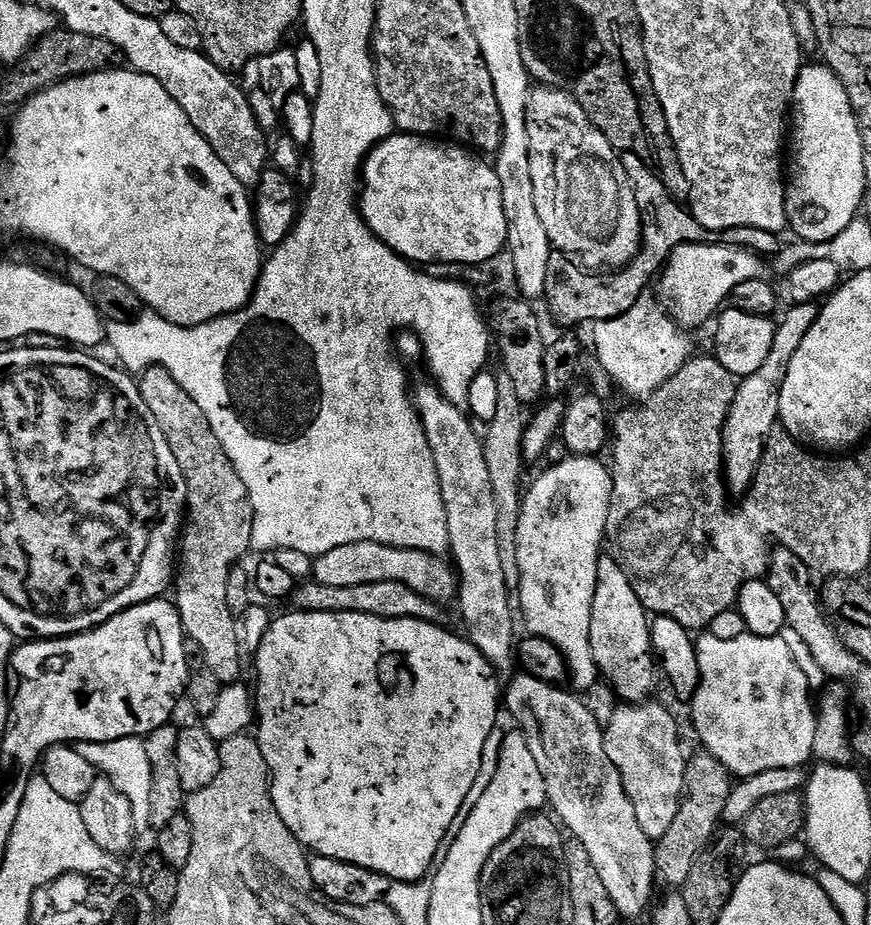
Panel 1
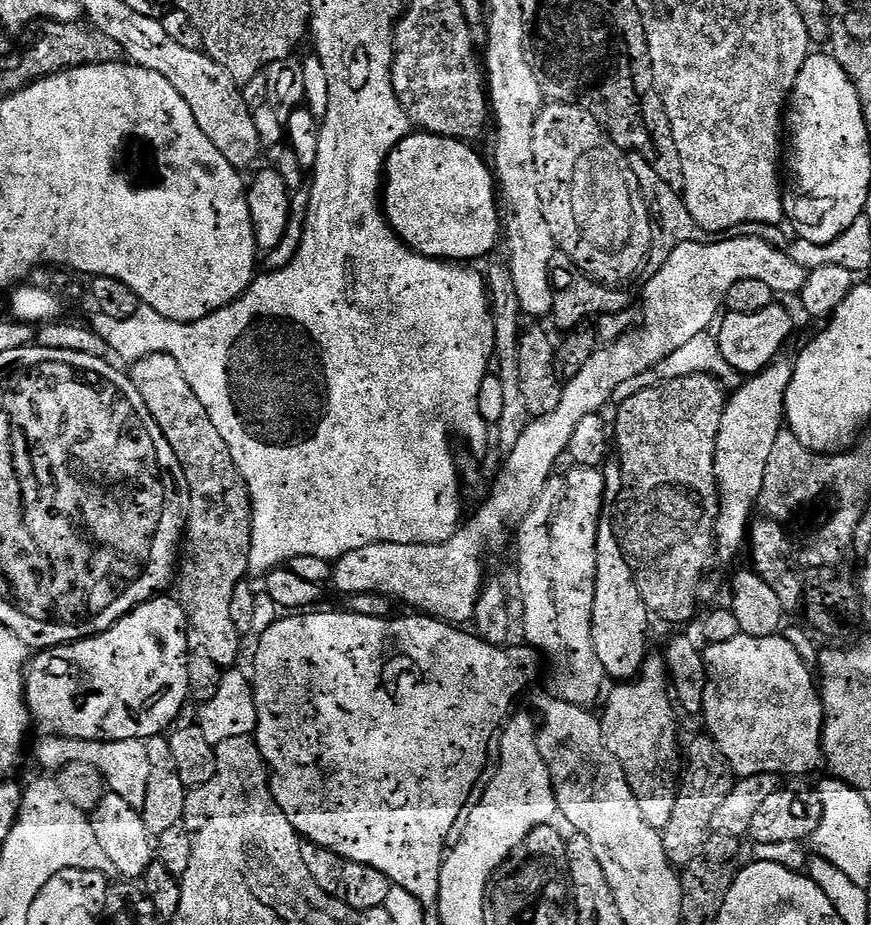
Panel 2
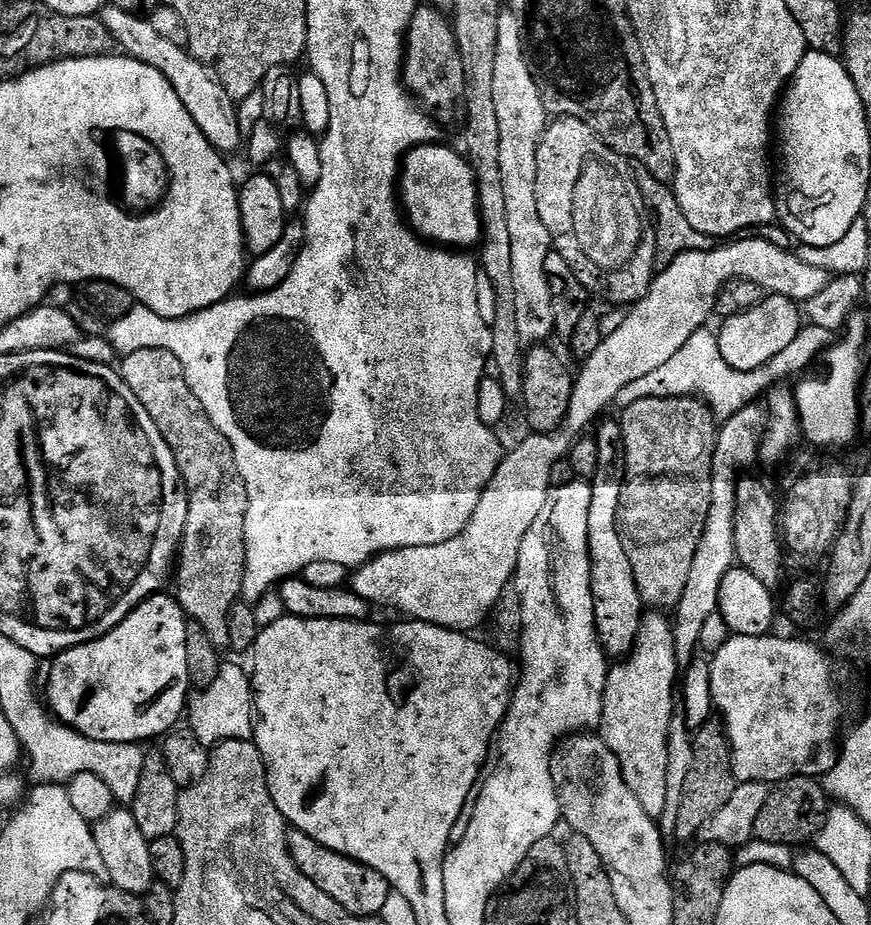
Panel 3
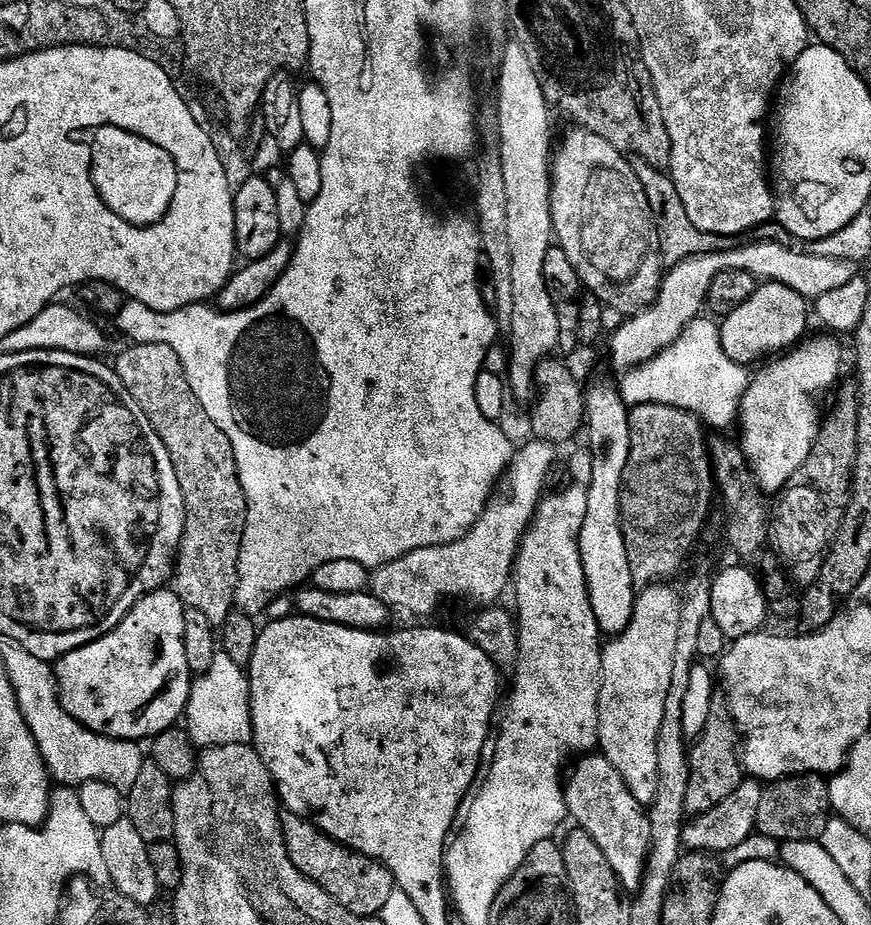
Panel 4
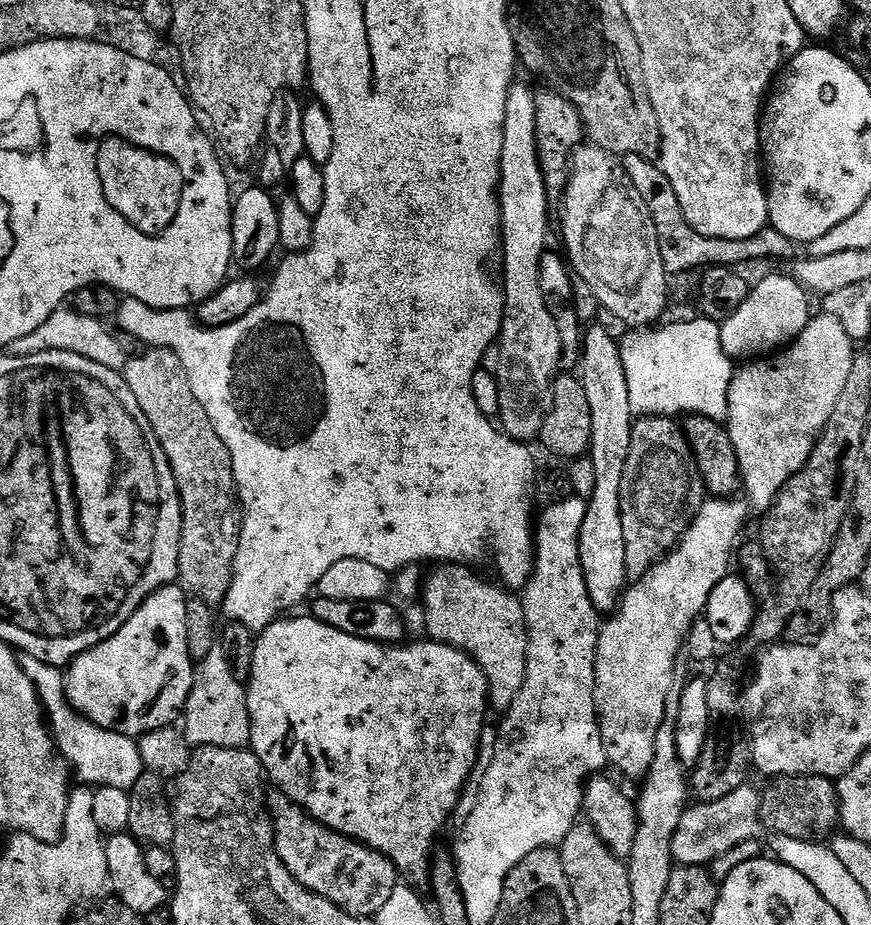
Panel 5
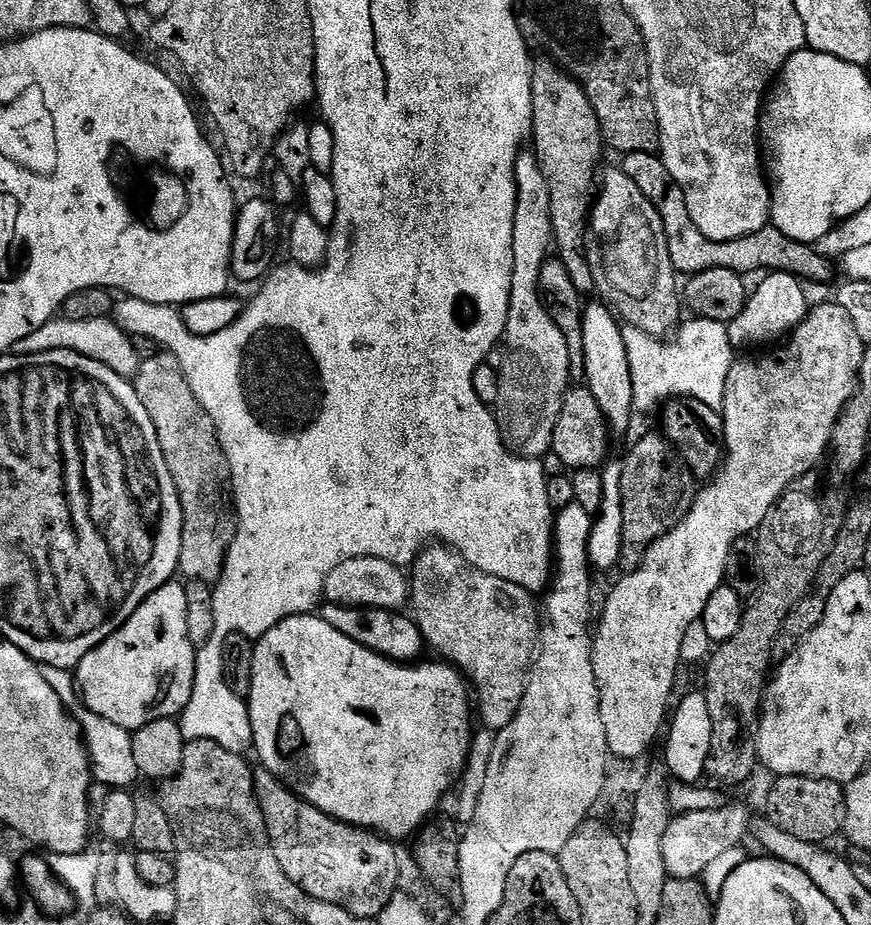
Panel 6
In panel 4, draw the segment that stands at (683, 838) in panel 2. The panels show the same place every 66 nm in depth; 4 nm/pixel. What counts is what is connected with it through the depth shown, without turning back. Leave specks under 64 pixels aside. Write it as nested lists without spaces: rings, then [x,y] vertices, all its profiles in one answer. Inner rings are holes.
[[[720,698],[714,699],[702,738],[691,745],[688,753],[690,782],[686,782],[684,810],[689,817],[701,816],[706,814],[706,810],[714,810],[718,802],[730,798],[730,794],[734,794],[734,790],[738,790],[738,786],[744,783],[746,773],[742,767],[742,756],[738,751],[737,740],[736,723],[732,721],[727,703]]]

